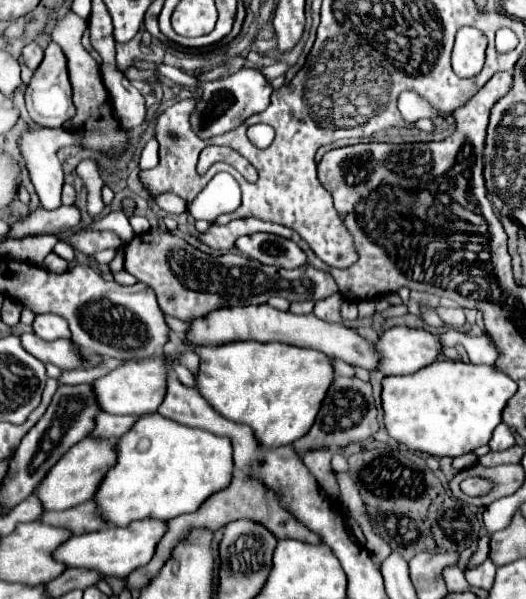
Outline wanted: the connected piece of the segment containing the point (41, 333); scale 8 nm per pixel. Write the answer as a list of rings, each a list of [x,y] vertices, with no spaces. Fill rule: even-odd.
[[[37,314],[33,328],[35,328],[35,334],[47,342],[59,340],[59,338],[71,338],[67,320],[57,314]]]

